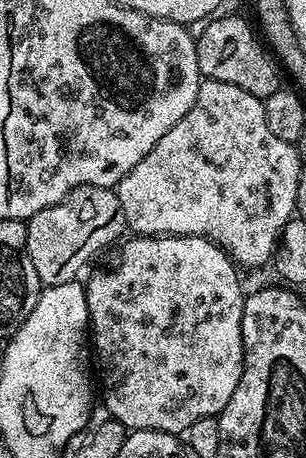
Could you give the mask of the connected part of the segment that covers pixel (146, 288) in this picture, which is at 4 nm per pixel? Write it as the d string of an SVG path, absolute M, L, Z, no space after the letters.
M132 235L132 236L131 236L131 237L130 237L130 239L131 239L131 240L127 240L127 239L124 239L124 240L123 240L123 241L122 241L122 244L123 244L123 243L124 243L124 244L123 244L123 253L121 253L121 254L120 254L120 256L119 256L119 261L117 261L117 262L116 262L116 264L115 264L115 268L111 268L111 269L109 269L109 270L108 270L108 272L99 272L99 273L97 273L97 274L96 274L96 276L95 276L95 277L93 277L93 278L92 278L92 280L91 280L91 281L89 281L89 282L88 282L88 281L86 281L86 284L85 284L85 287L86 287L86 289L87 289L87 309L88 309L88 310L89 310L89 336L90 336L90 339L91 339L91 340L92 340L92 341L93 341L93 340L94 340L94 339L95 339L95 356L96 356L96 358L97 358L97 359L99 359L99 364L100 364L100 366L101 366L101 367L103 367L103 400L101 400L101 404L102 404L102 407L104 407L104 408L106 408L106 409L107 409L107 411L108 411L108 413L110 413L110 415L111 415L111 416L112 416L112 417L114 417L114 419L117 419L117 420L120 420L120 421L121 421L121 422L122 422L122 423L123 423L123 426L124 426L124 428L126 428L126 429L128 429L128 430L146 430L146 431L149 431L149 432L169 432L169 433L172 433L172 434L183 434L183 433L186 433L186 431L187 431L187 428L188 428L188 427L189 427L189 426L193 426L193 422L197 422L197 418L205 418L205 417L206 417L206 416L213 416L213 417L218 417L218 415L219 415L219 413L220 413L220 412L222 412L222 411L223 411L223 407L224 407L224 406L226 406L226 405L227 405L227 403L228 403L228 402L229 402L229 398L233 398L233 390L237 390L237 382L241 382L241 374L242 374L242 373L243 373L243 339L242 339L242 338L241 338L241 314L242 314L242 313L243 313L243 301L244 301L244 299L245 299L245 288L244 288L244 285L243 285L243 284L242 284L242 283L241 283L241 276L240 276L240 280L239 280L239 272L238 272L238 270L239 270L239 271L240 271L240 269L239 269L239 268L238 268L238 267L237 267L237 264L236 264L236 261L234 261L234 260L232 260L232 259L231 259L231 257L230 257L230 255L228 255L228 253L227 253L227 252L226 252L226 251L224 251L224 249L223 249L223 248L222 248L222 247L220 247L220 245L218 245L218 244L216 244L216 243L215 243L215 241L214 241L214 240L212 240L212 239L210 239L210 238L208 238L208 237L206 237L206 236L136 236L136 235Z

